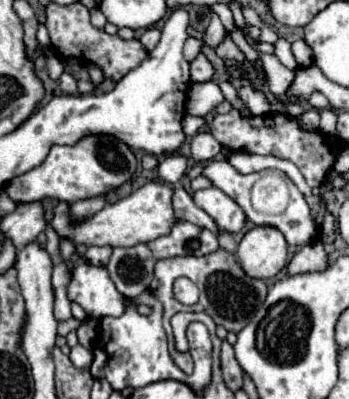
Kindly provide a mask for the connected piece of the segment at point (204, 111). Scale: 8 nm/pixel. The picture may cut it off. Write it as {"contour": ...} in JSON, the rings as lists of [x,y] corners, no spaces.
{"contour":[[[213,80],[195,82],[195,84],[189,86],[189,92],[187,92],[187,114],[191,114],[191,116],[207,116],[223,100],[225,98],[223,98],[219,86]]]}

